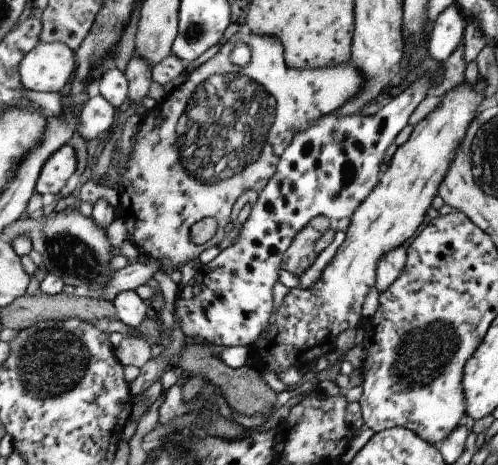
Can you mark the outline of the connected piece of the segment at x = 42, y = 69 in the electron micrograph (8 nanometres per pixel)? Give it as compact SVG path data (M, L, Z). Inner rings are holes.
M63 42L38 43L21 58L17 74L26 90L58 93L71 78L73 68L74 51Z

